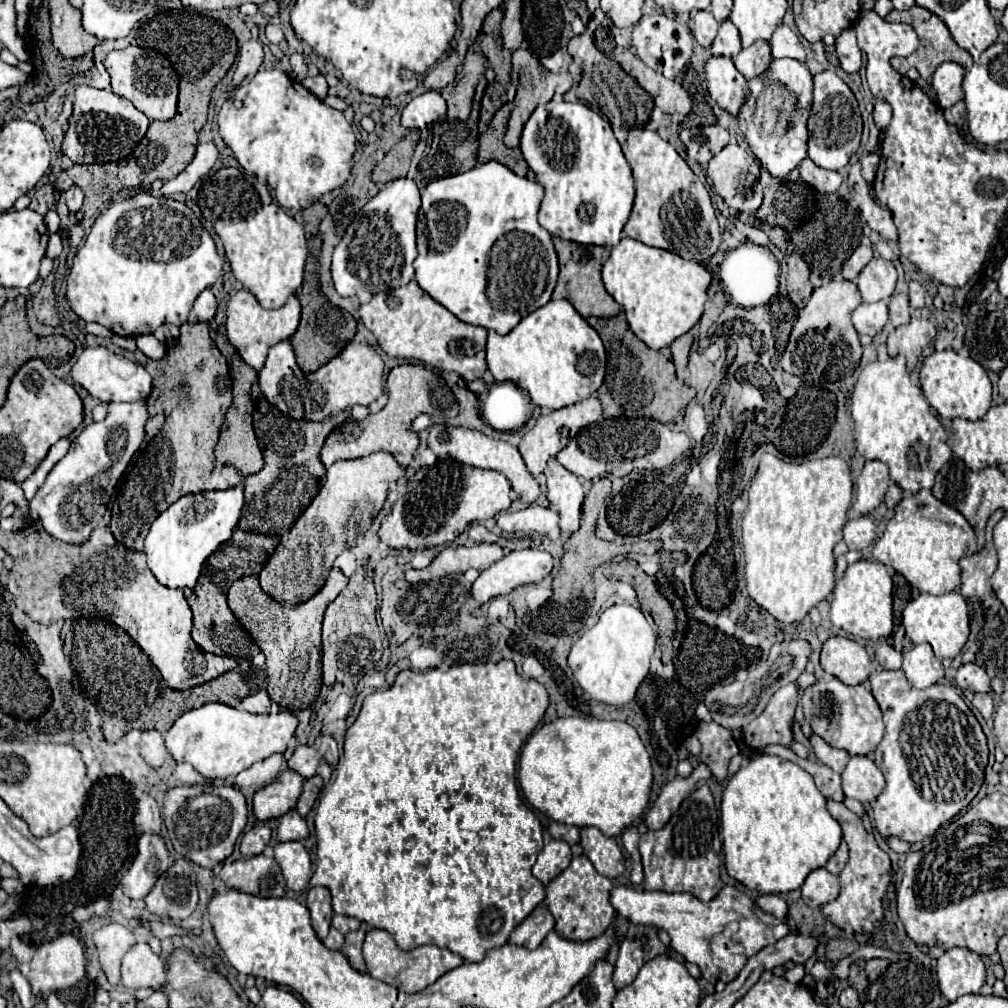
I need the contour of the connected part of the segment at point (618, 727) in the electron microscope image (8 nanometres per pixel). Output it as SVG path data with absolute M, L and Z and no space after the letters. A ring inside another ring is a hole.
M559 718L555 722L543 724L529 736L521 750L517 778L525 800L555 822L577 828L595 826L605 836L619 836L643 816L643 810L649 802L653 770L639 734L627 722Z

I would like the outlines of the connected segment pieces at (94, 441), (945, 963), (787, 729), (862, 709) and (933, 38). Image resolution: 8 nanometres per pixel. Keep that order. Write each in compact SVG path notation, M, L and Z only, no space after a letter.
M143 400L133 404L109 404L107 418L87 426L71 442L67 456L47 474L43 486L29 502L31 520L41 522L41 526L57 540L83 544L105 514L117 480L143 442L147 418L147 404Z
M951 948L937 960L941 994L955 1002L959 996L977 994L985 982L985 964L979 954L965 948Z
M795 684L779 688L769 700L763 714L757 716L747 728L743 728L743 740L753 752L771 744L781 744L785 748L791 748L795 744L791 724L797 708L797 694L799 688Z
M837 678L817 680L801 694L801 706L805 720L813 734L839 750L847 750L849 756L873 756L873 750L883 738L885 724L881 710L873 694L865 686L847 686Z
M913 6L913 8L905 10L905 12L897 12L897 10L893 10L893 12L891 12L885 20L911 24L911 26L913 26L913 30L917 32L919 40L921 40L921 44L919 44L917 52L913 52L913 54L911 54L911 56L907 56L907 58L893 58L893 60L891 60L891 66L893 66L897 72L905 74L909 68L917 68L917 70L919 70L919 74L921 74L921 78L925 78L925 80L927 80L927 78L931 78L931 74L935 72L935 68L937 68L941 62L947 62L947 60L961 64L965 70L967 70L967 68L971 68L971 64L973 64L971 54L969 54L967 50L963 50L963 48L959 48L959 46L955 44L955 40L951 38L951 32L947 30L947 26L945 26L945 24L943 24L943 22L941 22L935 14L931 14L929 10L919 8L919 6Z

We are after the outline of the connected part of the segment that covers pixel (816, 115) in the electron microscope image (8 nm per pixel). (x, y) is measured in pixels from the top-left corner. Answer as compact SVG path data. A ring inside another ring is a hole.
M823 70L813 78L813 112L809 116L809 158L825 170L841 170L859 150L861 112L849 86L831 70Z

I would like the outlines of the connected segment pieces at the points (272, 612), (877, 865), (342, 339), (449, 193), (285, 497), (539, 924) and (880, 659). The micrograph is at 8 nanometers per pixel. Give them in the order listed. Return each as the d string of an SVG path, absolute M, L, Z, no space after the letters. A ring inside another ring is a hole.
M333 568L325 586L311 596L309 600L285 608L275 602L269 594L265 594L255 576L243 576L235 580L227 592L229 608L235 618L245 626L245 630L253 636L257 646L267 658L267 692L273 702L291 712L305 710L313 704L321 688L321 620L327 604L337 598L337 594L347 586L347 576ZM293 658L293 672L291 672Z
M827 800L827 810L843 828L843 840L849 846L849 860L847 860L847 866L843 868L843 872L839 874L839 882L841 882L839 896L833 902L821 906L821 912L825 918L829 918L839 928L847 928L847 924L849 924L855 934L875 932L883 920L881 898L883 898L883 894L889 886L889 880L891 880L891 860L877 846L873 834L863 828L861 818L855 812L847 810L843 806L843 802Z
M309 258L309 262L305 264L305 278L303 278L303 288L301 288L301 294L299 294L299 302L303 306L301 322L299 322L297 332L289 338L289 342L295 350L299 368L307 374L307 372L315 372L317 368L321 368L327 360L331 360L335 354L339 354L345 348L345 344L355 336L357 322L353 320L353 316L349 312L331 304L327 300L327 296L321 292L315 258Z
M499 162L477 164L469 172L447 176L431 182L423 194L423 214L429 230L429 244L417 244L419 256L413 262L415 280L433 300L445 306L451 314L455 314L461 322L483 326L487 330L495 330L497 334L509 334L527 314L545 306L551 300L551 292L557 282L557 254L551 242L551 234L539 226L537 212L543 200L543 186L539 182L531 182L527 178L519 178L515 172L505 168ZM511 232L523 232L523 236L531 236L531 240L539 240L539 252L547 256L547 284L543 284L543 292L539 296L531 296L531 304L523 304L523 300L487 300L487 272L491 272L491 248L499 244L499 240L507 240Z
M253 384L253 426L257 440L263 440L265 466L257 474L245 478L245 508L241 512L239 528L257 534L277 534L283 536L293 522L305 512L315 494L325 480L325 468L319 460L319 450L329 436L329 432L347 418L345 412L331 416L323 422L295 420L267 402L259 384Z
M539 904L531 912L531 916L513 930L509 942L525 948L537 948L553 928L555 928L553 914L543 904Z
M881 644L877 650L875 650L875 660L881 668L885 670L897 670L901 668L903 655L902 652L897 652L893 646L889 644Z

